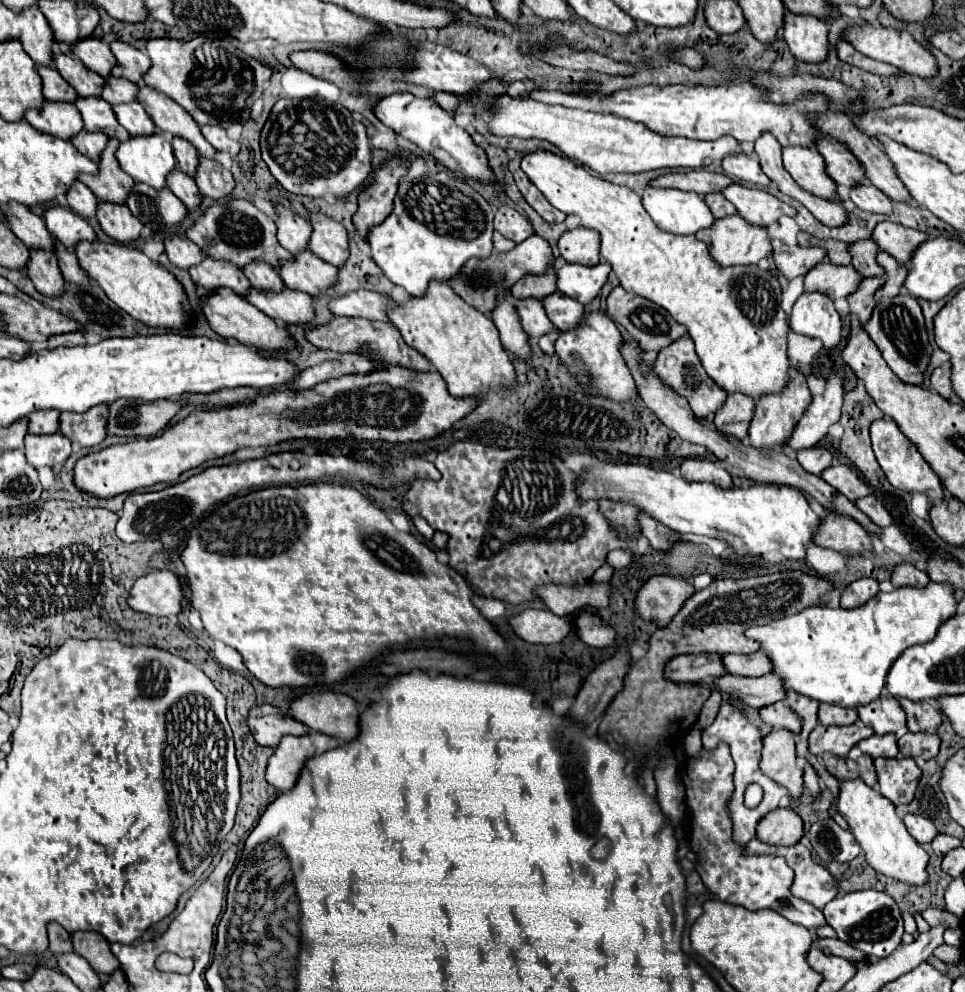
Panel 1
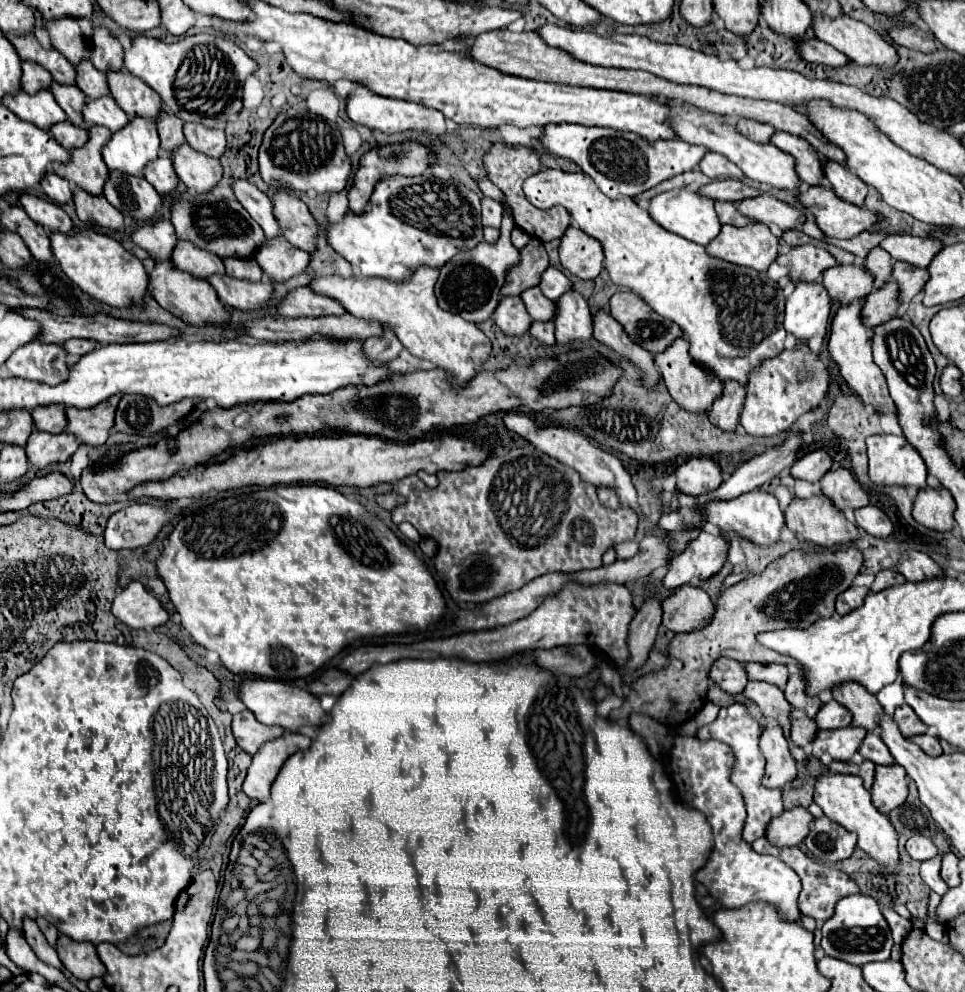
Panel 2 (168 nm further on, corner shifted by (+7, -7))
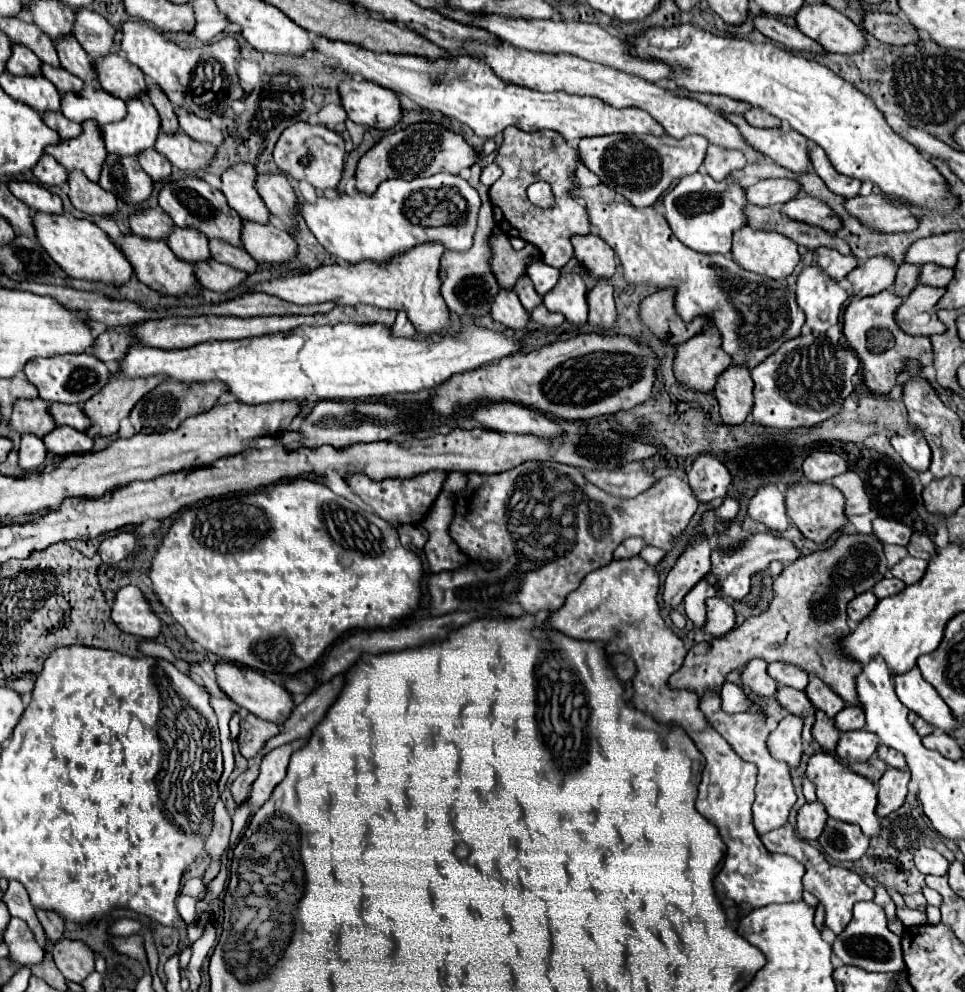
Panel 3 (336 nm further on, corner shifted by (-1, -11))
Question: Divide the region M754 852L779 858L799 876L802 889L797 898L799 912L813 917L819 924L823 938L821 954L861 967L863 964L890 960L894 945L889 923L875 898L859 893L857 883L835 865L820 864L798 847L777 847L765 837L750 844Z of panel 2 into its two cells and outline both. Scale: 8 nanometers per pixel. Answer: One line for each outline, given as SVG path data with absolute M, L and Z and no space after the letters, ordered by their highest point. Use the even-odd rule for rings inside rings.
M765 837L755 840L750 846L754 852L775 856L795 870L795 873L799 876L802 884L801 892L797 898L799 912L805 916L812 916L818 924L821 924L824 920L830 918L835 909L835 903L837 903L840 898L859 893L857 883L854 882L848 874L843 873L835 865L820 864L818 861L814 861L814 859L808 857L798 847L777 847L770 844Z
M856 893L840 898L833 914L819 924L823 938L821 954L861 967L863 964L890 960L894 945L889 923L884 920L882 908L875 898Z

